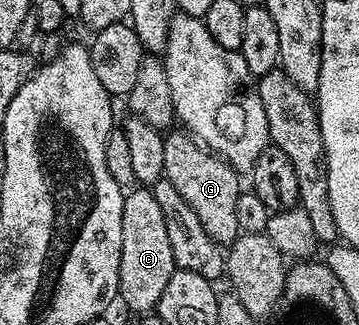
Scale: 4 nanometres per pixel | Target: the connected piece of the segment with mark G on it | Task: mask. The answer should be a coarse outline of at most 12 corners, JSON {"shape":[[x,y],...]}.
{"shape":[[185,131],[165,134],[165,180],[223,247],[240,236],[240,175]]}

